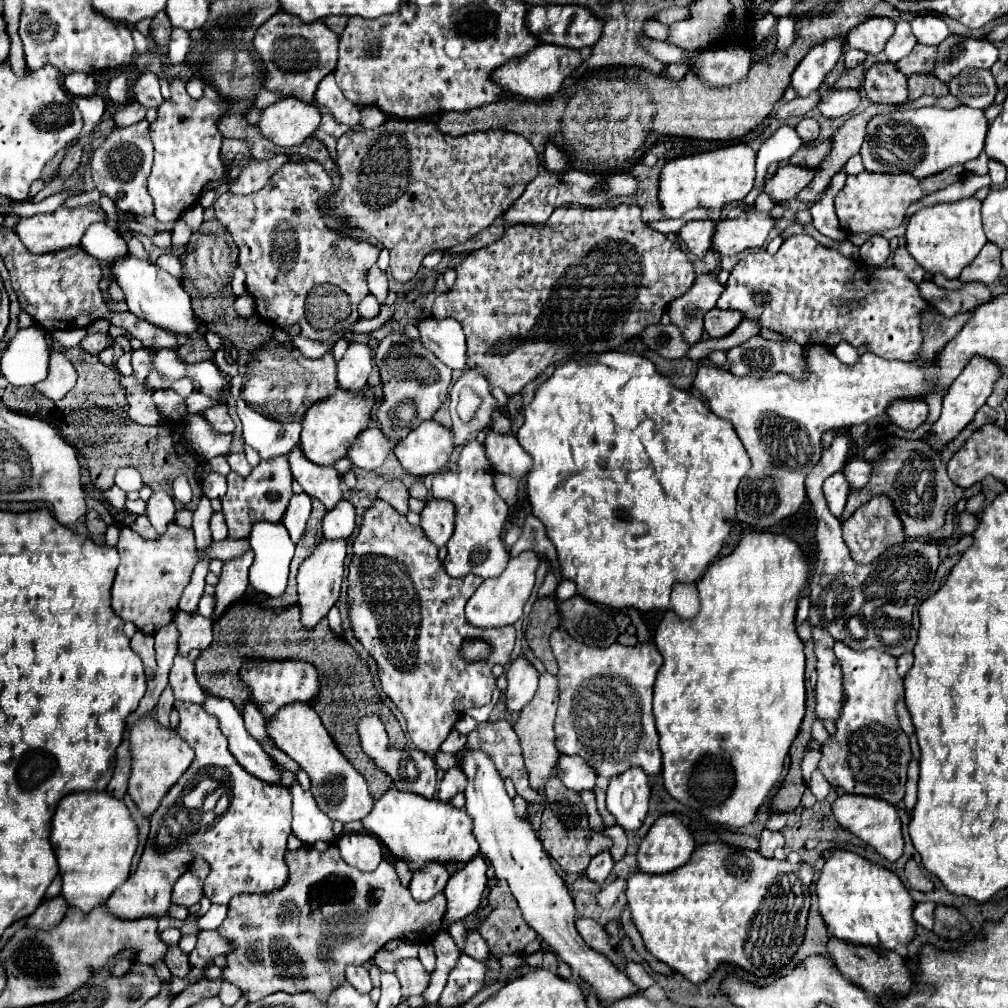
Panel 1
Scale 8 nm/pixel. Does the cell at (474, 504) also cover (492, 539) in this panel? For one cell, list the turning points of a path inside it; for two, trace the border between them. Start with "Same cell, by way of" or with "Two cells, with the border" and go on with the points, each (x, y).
Same cell, by way of (486, 521)

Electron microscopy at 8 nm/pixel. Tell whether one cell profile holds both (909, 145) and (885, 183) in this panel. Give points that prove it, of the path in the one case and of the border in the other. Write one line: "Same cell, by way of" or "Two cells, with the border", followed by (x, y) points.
Two cells, with the border (865, 171), (887, 172), (888, 174), (910, 173), (918, 178), (927, 178), (954, 167), (956, 164), (964, 165)

